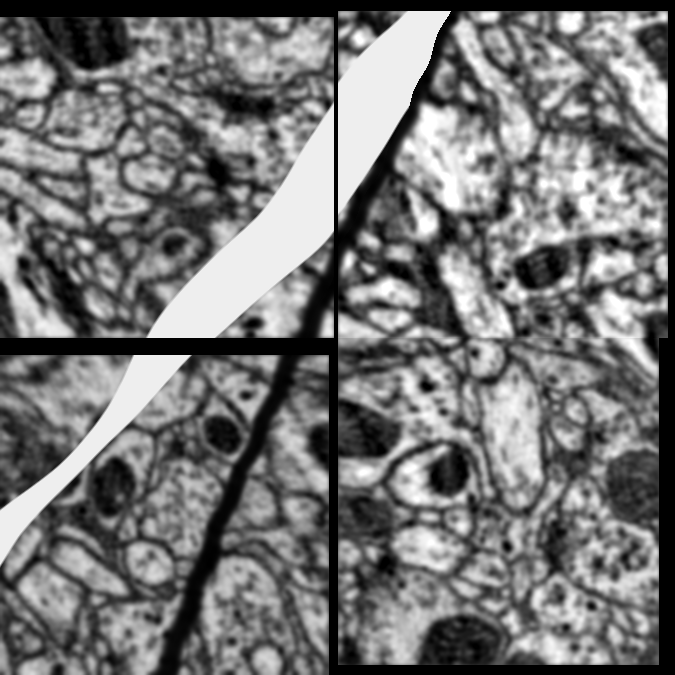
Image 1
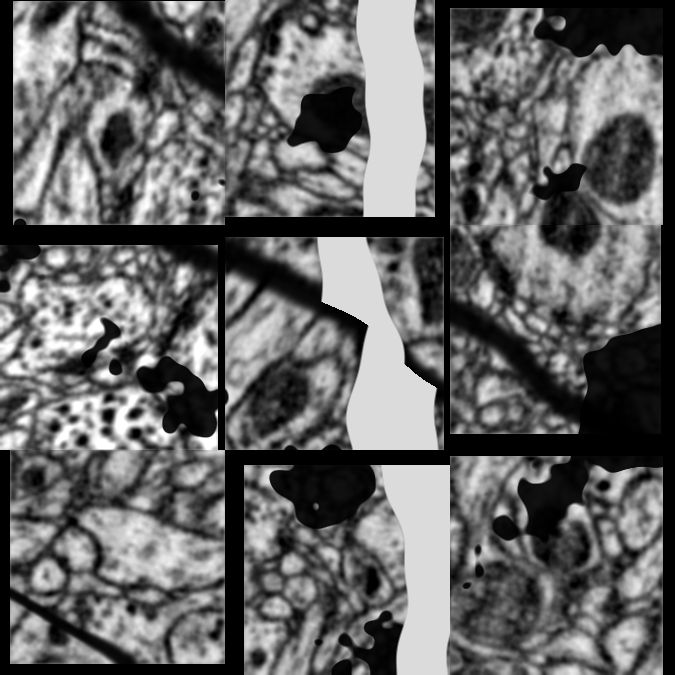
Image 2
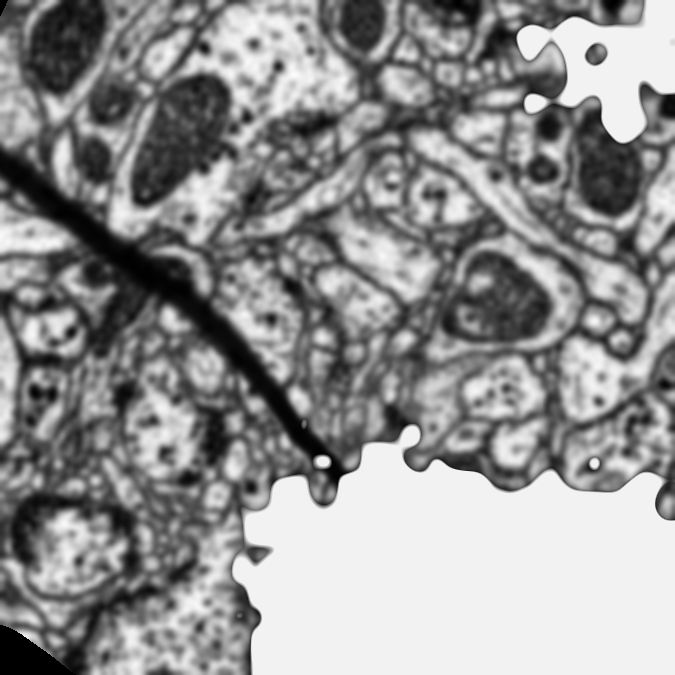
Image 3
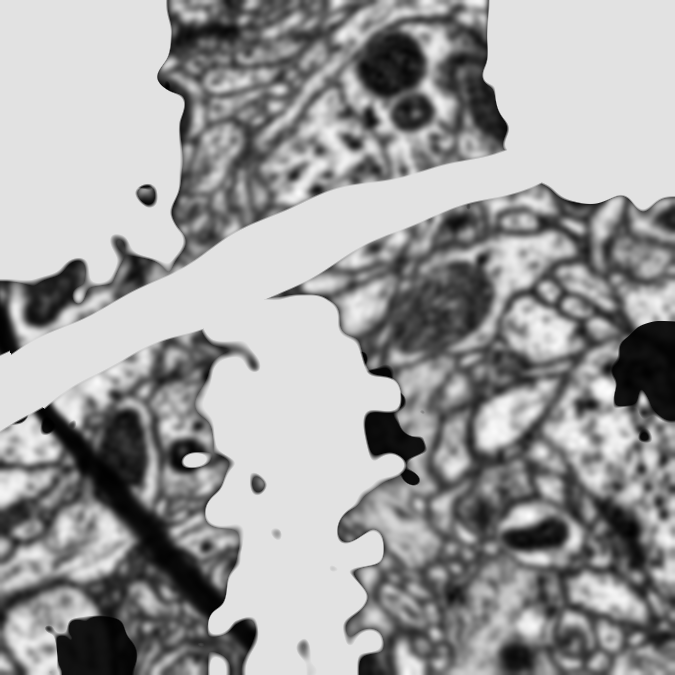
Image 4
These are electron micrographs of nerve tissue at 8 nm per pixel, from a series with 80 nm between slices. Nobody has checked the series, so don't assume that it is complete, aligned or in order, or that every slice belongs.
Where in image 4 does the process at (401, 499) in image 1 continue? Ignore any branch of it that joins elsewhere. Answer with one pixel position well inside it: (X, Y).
(504, 416)

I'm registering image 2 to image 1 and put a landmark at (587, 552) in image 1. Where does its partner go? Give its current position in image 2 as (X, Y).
(517, 75)

